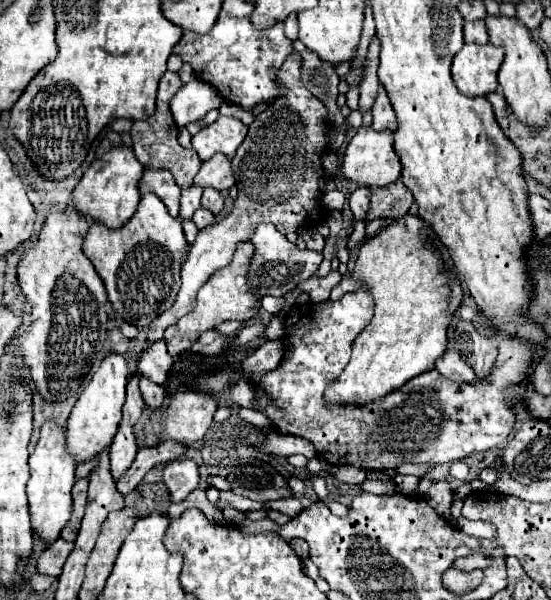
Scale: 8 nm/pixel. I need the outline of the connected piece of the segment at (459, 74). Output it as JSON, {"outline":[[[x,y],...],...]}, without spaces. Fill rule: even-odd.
{"outline":[[[465,44],[453,58],[453,82],[465,96],[485,96],[495,92],[497,70],[505,50],[493,44]]]}

